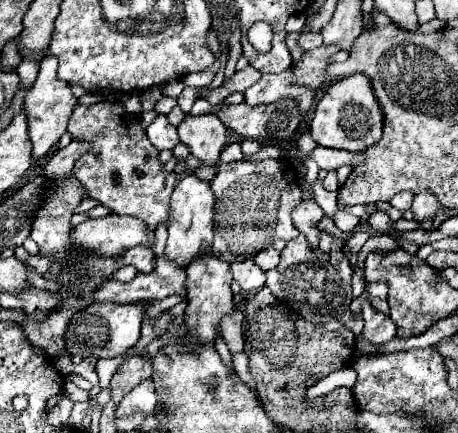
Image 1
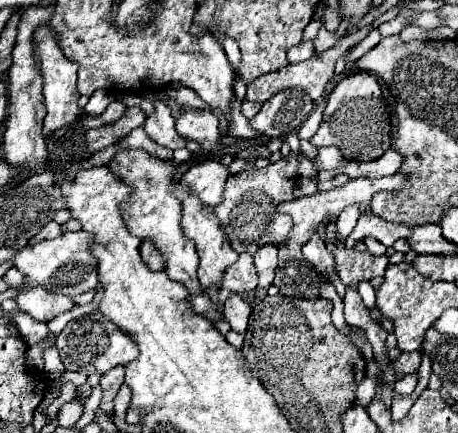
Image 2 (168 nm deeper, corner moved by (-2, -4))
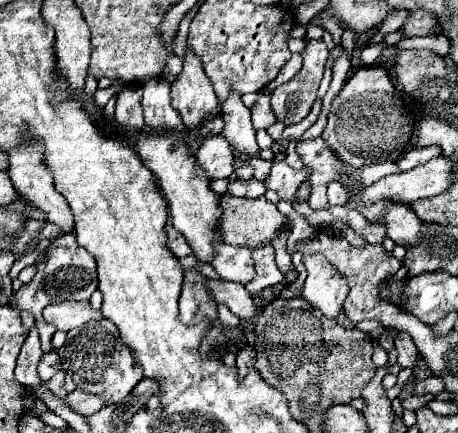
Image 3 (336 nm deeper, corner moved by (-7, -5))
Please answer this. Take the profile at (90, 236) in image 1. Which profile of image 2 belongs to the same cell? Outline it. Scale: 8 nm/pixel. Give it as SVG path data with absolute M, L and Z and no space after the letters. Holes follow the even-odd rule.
M76 231L76 233L62 233L54 239L44 239L34 245L28 245L26 249L18 251L14 257L14 265L18 271L26 275L26 287L30 285L40 285L52 293L62 293L66 297L76 297L86 291L92 291L98 281L96 273L96 261L94 255L90 253L86 233Z

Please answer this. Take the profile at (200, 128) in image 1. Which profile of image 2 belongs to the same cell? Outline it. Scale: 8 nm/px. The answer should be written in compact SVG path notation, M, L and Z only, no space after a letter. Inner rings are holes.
M180 107L180 115L176 117L176 131L188 141L198 141L204 151L210 151L220 141L218 117L210 111L210 107Z

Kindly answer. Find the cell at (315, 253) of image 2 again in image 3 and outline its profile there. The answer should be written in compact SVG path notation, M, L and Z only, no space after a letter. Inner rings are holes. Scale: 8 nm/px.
M305 254L303 264L307 268L303 298L317 306L325 316L337 318L349 292L347 280L321 254Z

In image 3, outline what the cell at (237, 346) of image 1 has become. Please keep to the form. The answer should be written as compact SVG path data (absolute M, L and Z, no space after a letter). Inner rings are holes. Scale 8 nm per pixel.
M205 280L215 302L225 302L229 310L239 316L243 322L255 322L257 306L245 286L227 280Z

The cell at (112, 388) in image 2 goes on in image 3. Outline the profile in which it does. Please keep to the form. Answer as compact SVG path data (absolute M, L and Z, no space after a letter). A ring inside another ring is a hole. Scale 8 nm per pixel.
M73 390L71 394L67 394L65 402L67 402L75 412L79 412L79 414L83 414L83 416L91 416L91 414L99 412L99 410L105 406L103 398L99 398L99 396L95 396L95 394L87 394L87 392L83 392L83 390Z

